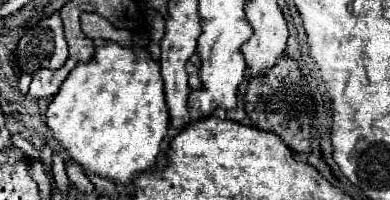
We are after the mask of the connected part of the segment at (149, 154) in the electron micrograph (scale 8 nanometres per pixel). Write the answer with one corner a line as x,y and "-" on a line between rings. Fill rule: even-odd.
143,30
134,35
135,49
105,42
95,50
89,62
81,62
81,66
71,70
55,100
49,104
47,126
53,130
53,136
67,150
67,154
83,166
85,174
95,172
103,178
129,184
137,174
147,172
157,164
165,130
169,130
169,110
165,110
165,92
159,64
147,52
148,39
149,35

